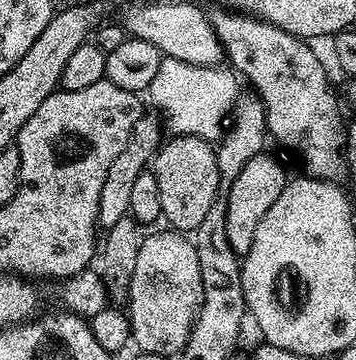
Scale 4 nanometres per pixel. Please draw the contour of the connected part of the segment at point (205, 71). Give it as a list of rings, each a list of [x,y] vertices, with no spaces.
[[[164,58],[145,94],[151,97],[152,104],[156,106],[154,109],[161,115],[166,129],[171,129],[172,135],[192,134],[198,138],[218,140],[223,137],[225,119],[237,101],[235,81],[236,75],[222,65],[194,66],[181,60]]]

